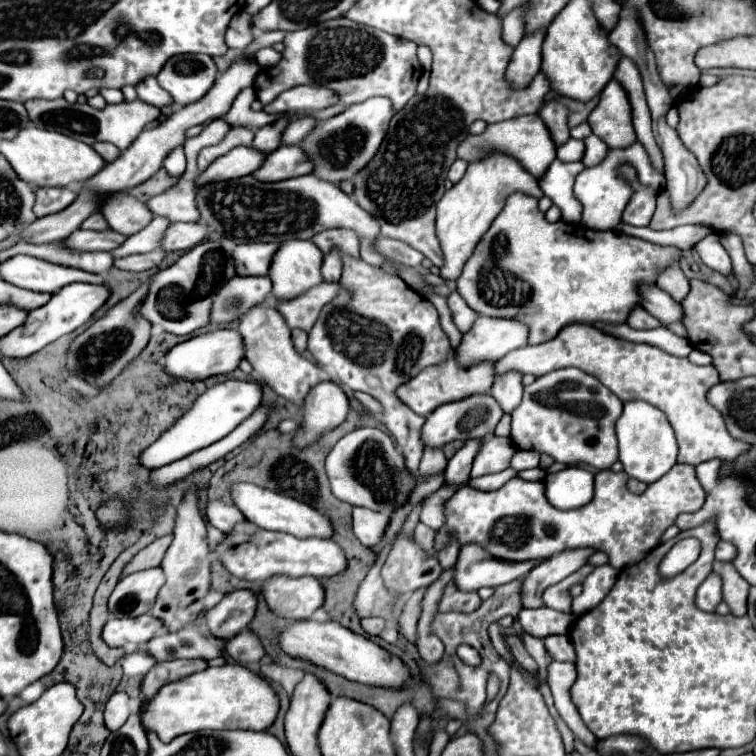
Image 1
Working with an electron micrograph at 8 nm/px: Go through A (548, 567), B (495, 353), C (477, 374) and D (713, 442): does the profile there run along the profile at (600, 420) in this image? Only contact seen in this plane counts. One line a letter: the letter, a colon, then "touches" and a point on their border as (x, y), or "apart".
A: apart
B: apart
C: apart
D: touches (589, 374)

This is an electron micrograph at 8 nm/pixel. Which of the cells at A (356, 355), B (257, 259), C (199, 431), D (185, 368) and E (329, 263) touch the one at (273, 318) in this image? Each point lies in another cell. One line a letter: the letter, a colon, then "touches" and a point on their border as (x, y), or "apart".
A: touches (325, 370)
B: apart
C: touches (260, 381)
D: touches (242, 339)
E: apart

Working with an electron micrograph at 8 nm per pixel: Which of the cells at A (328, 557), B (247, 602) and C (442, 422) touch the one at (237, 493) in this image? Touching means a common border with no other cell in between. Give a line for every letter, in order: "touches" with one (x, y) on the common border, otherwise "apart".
A: touches (285, 532)
B: apart
C: apart

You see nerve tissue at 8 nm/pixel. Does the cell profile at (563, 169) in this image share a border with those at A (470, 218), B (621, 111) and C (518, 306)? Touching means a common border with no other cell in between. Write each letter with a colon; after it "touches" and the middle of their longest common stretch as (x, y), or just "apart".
A: touches (539, 186)
B: apart
C: touches (569, 222)

